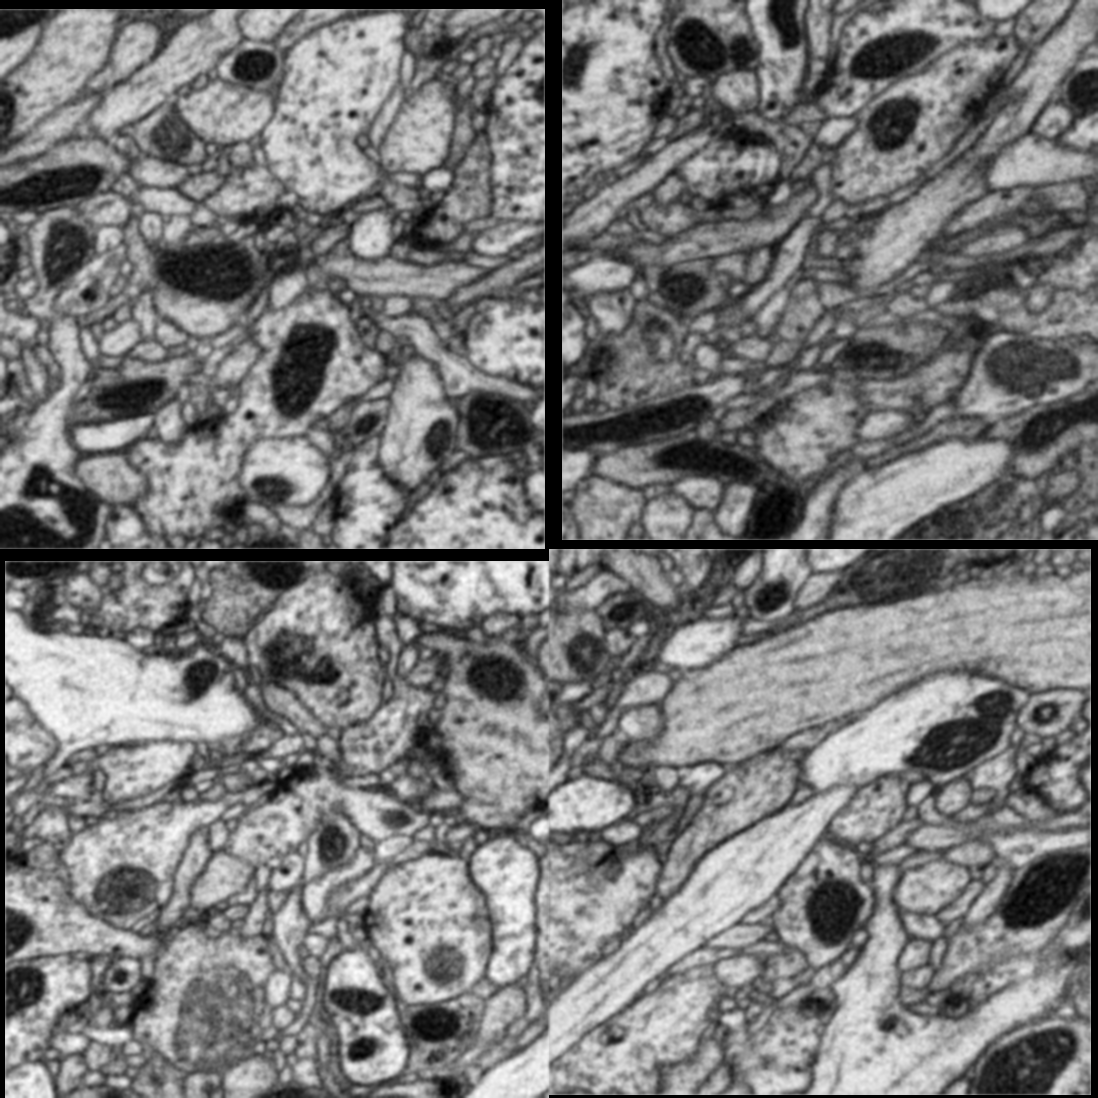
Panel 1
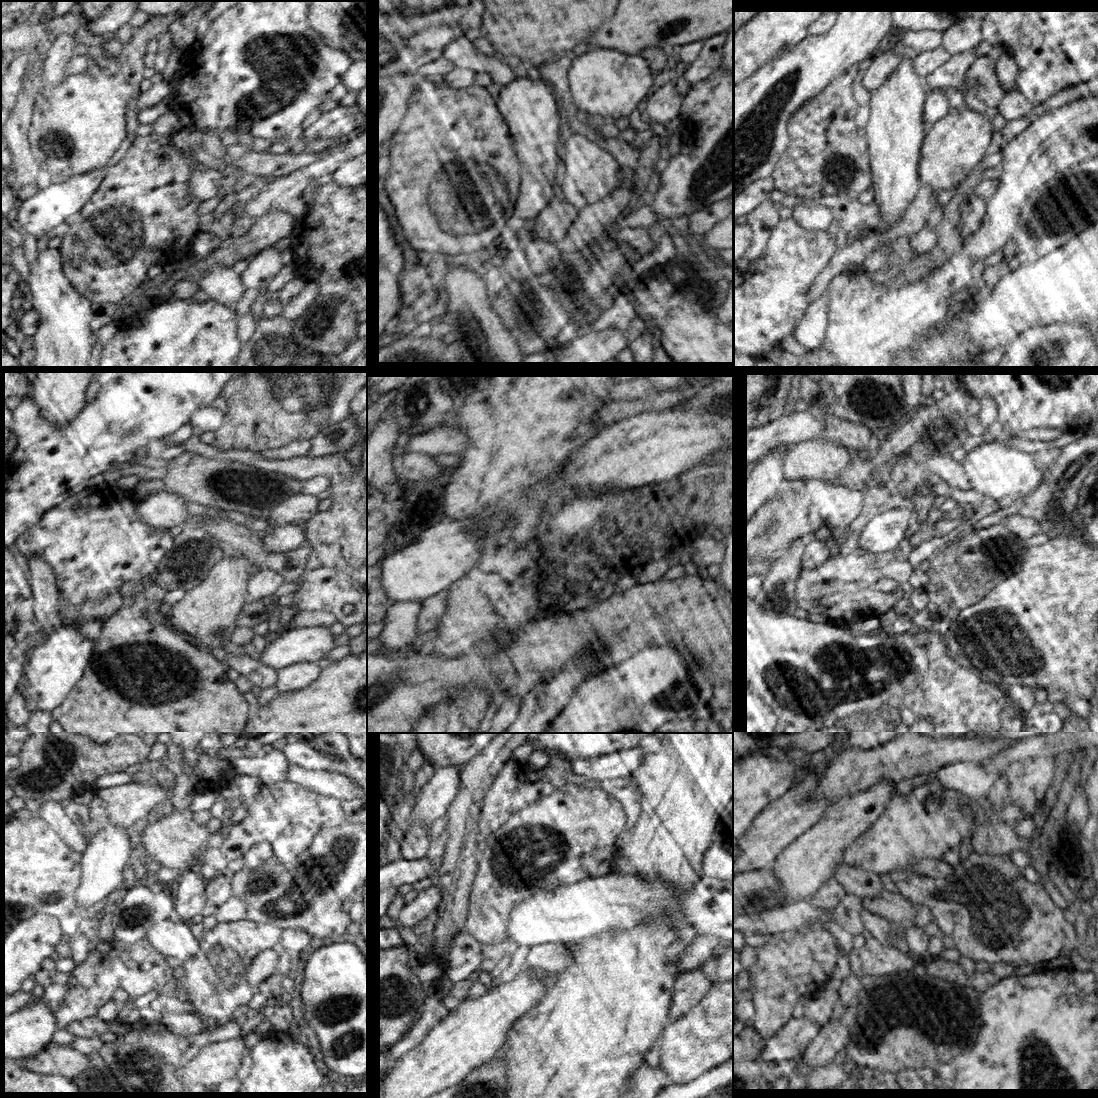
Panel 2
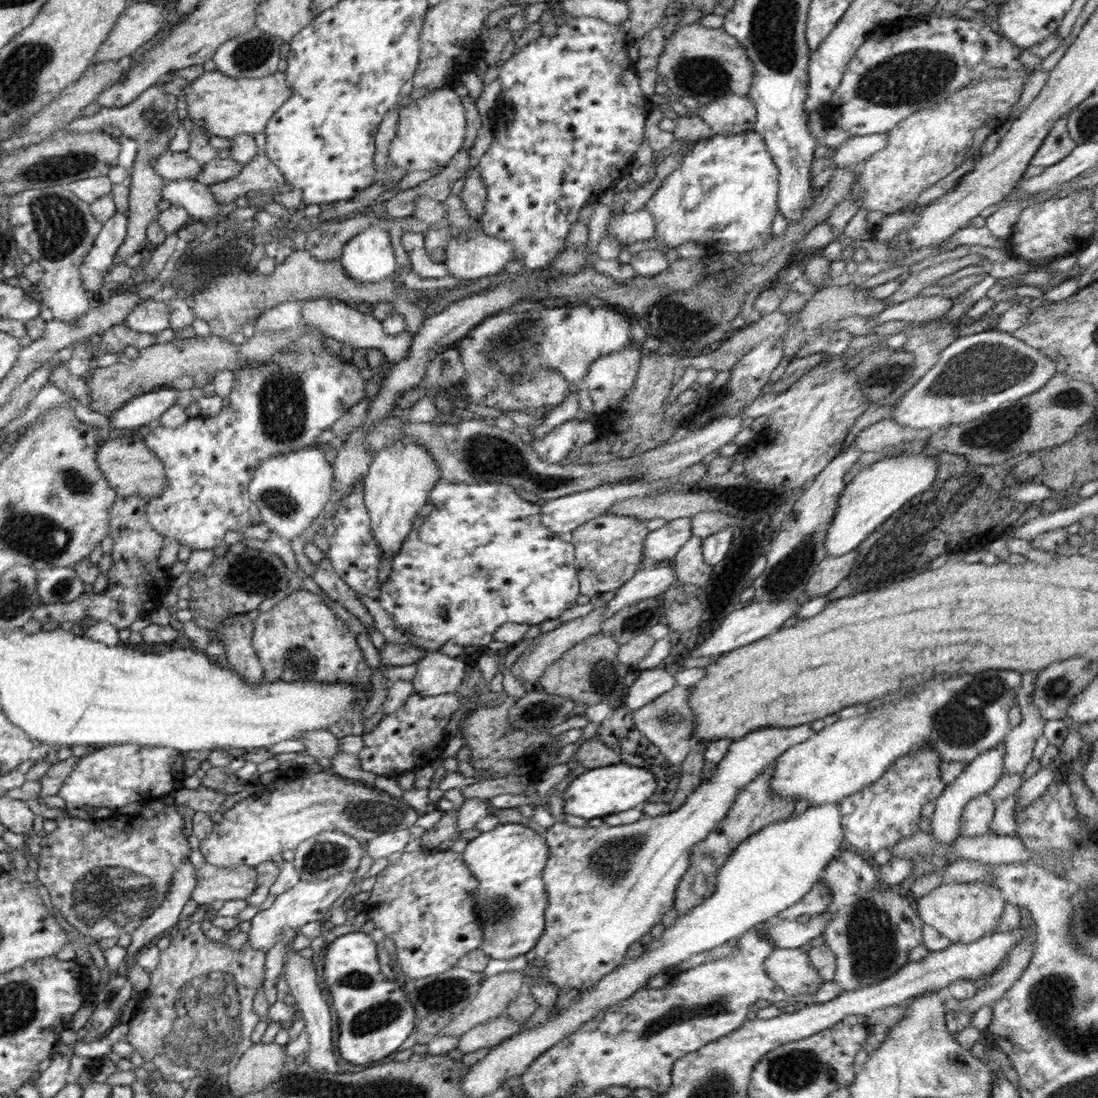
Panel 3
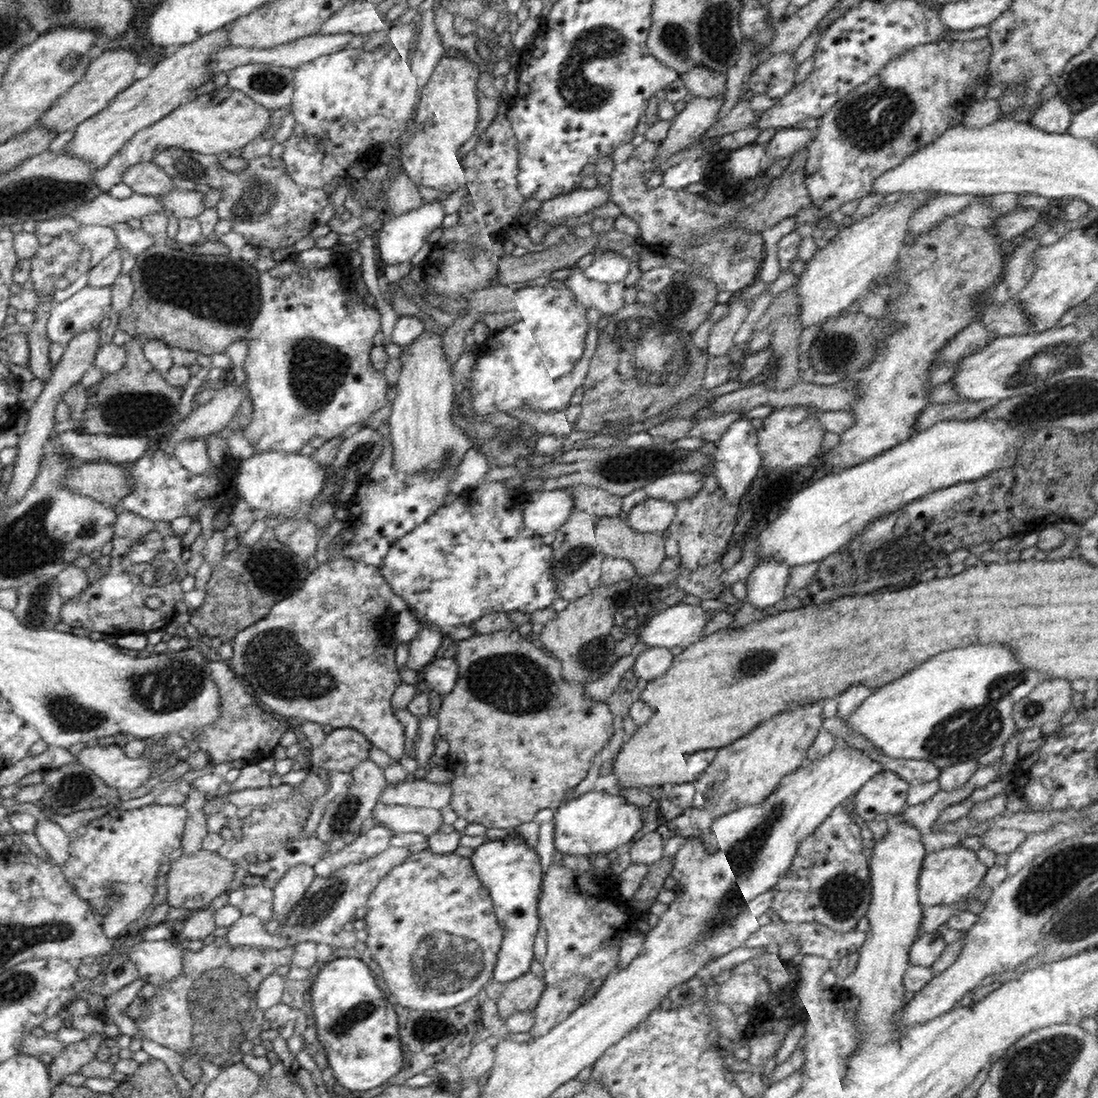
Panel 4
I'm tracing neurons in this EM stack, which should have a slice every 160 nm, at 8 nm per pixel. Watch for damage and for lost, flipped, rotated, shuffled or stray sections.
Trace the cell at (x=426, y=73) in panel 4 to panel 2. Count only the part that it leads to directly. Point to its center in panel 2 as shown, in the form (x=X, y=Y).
(x=63, y=50)

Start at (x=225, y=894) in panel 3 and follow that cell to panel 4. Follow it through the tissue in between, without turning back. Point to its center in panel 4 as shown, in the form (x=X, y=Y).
(x=193, y=881)

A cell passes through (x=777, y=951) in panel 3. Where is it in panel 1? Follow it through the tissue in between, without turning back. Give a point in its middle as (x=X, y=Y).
(x=739, y=971)

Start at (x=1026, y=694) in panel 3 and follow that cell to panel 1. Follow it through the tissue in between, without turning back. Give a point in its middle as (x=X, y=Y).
(x=998, y=773)

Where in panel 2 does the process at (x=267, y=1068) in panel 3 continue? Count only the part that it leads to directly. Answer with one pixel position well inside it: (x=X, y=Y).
(x=223, y=1060)

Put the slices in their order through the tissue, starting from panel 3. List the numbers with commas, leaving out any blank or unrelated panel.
3, 1, 4, 2

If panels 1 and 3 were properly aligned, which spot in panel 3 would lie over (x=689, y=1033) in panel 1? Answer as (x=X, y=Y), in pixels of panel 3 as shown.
(x=722, y=1024)

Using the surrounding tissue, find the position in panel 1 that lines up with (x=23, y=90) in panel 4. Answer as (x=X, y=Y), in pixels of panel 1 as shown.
(x=30, y=75)

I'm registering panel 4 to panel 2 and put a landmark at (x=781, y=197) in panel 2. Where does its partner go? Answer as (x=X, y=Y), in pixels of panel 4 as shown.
(x=772, y=911)

